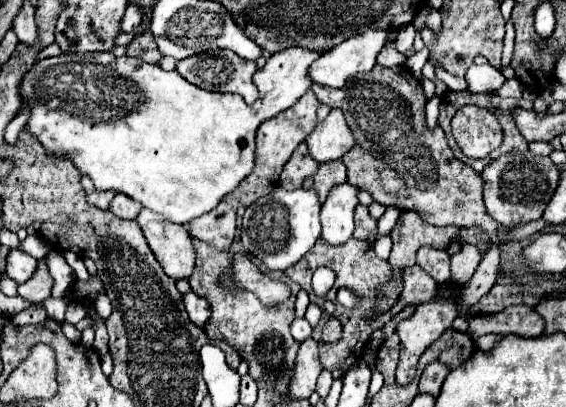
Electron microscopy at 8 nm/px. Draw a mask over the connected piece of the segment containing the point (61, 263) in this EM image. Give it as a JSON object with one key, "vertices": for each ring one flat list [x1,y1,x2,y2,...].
{"vertices":[[52,250,48,256,46,256,46,262,48,262,48,268,56,280,54,284,54,290,52,290,52,298,62,298,64,292,72,286,74,282,74,270,66,264,64,256,58,252,58,250]]}

